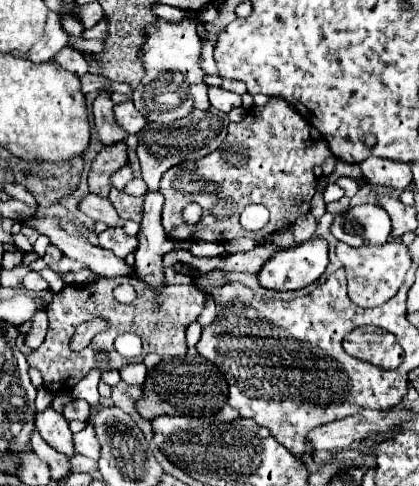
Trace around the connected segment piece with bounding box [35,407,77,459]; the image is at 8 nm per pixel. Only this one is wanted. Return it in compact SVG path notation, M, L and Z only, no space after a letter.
M45 409L43 413L37 413L35 417L35 425L37 431L41 431L41 435L45 437L45 441L57 449L59 453L63 453L67 459L75 457L75 443L73 443L73 433L69 429L69 423L65 421L65 417L61 413L57 413L55 409Z

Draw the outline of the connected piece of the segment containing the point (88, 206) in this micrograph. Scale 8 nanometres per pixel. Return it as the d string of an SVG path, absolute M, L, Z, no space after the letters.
M89 193L83 201L81 201L81 209L85 211L85 215L89 215L93 221L103 221L109 227L117 227L119 223L119 215L115 211L115 207L109 203L109 199L103 199L99 195Z

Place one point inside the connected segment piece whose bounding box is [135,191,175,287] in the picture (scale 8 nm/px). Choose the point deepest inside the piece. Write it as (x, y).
(153, 242)

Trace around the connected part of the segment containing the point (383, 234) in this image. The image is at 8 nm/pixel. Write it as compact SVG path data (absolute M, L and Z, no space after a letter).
M355 205L333 221L331 233L351 247L361 247L361 241L363 245L385 245L391 237L391 217L379 205Z

